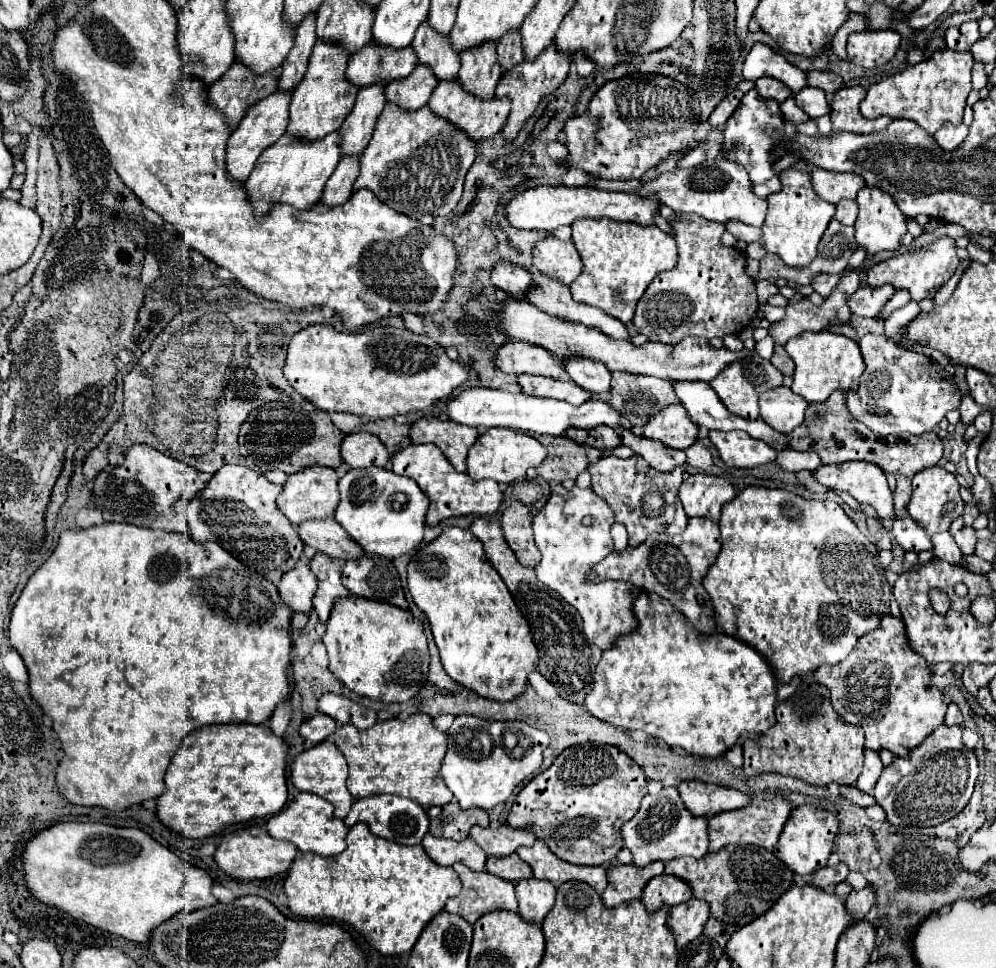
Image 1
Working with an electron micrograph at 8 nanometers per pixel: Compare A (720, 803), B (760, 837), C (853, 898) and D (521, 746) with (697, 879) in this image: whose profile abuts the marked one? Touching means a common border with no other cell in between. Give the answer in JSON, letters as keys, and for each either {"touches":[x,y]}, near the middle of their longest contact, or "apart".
{"A":"apart","B":{"touches":[741,844]},"C":"apart","D":"apart"}

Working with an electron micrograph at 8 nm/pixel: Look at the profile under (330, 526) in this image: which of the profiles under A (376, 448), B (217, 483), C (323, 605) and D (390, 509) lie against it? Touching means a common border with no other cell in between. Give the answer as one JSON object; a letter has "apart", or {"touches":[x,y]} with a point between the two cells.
{"A":"apart","B":{"touches":[299,536]},"C":{"touches":[331,556]},"D":{"touches":[349,534]}}

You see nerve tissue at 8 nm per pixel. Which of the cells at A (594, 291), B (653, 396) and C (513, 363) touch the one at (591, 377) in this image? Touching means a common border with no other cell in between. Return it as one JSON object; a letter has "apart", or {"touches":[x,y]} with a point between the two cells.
{"A":"apart","B":{"touches":[609,384]},"C":{"touches":[564,368]}}

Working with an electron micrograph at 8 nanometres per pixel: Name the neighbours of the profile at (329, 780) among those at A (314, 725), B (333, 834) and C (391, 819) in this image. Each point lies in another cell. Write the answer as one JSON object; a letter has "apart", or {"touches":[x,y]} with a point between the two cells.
{"A":{"touches":[323,740]},"B":{"touches":[323,799]},"C":{"touches":[349,810]}}

